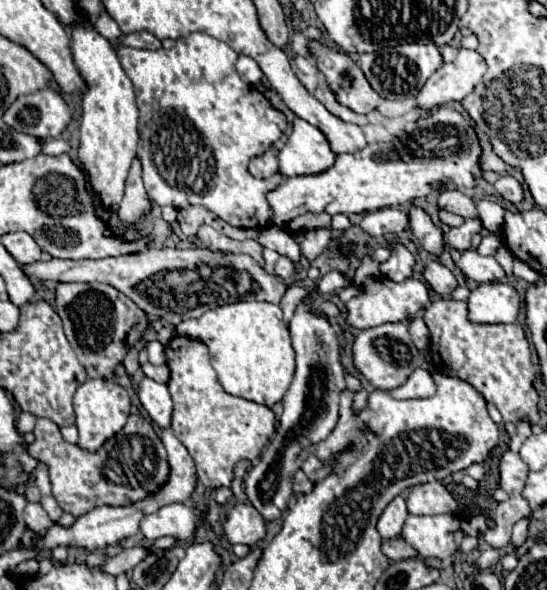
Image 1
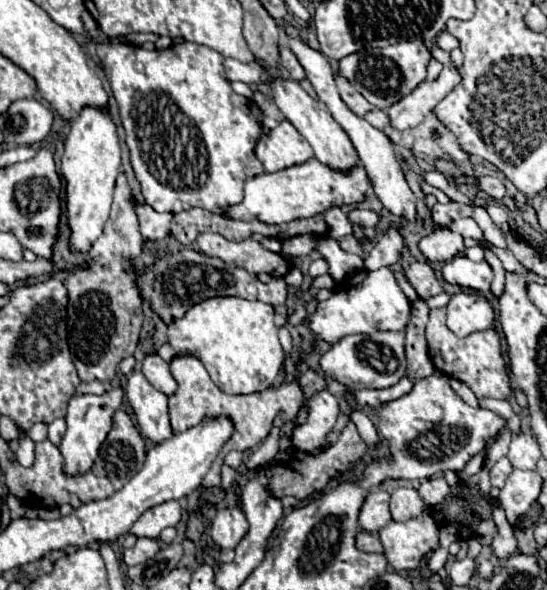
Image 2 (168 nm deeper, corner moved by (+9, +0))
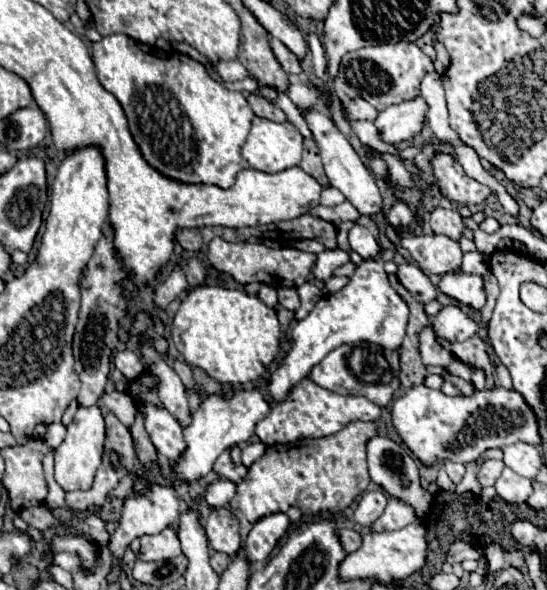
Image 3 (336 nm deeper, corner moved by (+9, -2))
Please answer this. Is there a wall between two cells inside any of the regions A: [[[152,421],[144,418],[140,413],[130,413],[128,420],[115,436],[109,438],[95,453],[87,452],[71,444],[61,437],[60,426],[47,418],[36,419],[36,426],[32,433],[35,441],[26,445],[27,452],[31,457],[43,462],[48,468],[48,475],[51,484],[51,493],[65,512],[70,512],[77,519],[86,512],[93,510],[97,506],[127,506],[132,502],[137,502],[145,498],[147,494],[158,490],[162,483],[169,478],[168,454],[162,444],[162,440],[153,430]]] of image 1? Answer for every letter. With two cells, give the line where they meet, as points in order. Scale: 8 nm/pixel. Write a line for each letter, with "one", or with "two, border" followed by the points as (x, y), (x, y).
A: one

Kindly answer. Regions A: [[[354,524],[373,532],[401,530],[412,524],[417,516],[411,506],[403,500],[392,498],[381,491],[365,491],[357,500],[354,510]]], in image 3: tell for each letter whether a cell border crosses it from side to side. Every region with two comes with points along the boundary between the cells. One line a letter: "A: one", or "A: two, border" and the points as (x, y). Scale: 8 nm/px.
A: two, border (388, 496), (385, 508), (368, 528)

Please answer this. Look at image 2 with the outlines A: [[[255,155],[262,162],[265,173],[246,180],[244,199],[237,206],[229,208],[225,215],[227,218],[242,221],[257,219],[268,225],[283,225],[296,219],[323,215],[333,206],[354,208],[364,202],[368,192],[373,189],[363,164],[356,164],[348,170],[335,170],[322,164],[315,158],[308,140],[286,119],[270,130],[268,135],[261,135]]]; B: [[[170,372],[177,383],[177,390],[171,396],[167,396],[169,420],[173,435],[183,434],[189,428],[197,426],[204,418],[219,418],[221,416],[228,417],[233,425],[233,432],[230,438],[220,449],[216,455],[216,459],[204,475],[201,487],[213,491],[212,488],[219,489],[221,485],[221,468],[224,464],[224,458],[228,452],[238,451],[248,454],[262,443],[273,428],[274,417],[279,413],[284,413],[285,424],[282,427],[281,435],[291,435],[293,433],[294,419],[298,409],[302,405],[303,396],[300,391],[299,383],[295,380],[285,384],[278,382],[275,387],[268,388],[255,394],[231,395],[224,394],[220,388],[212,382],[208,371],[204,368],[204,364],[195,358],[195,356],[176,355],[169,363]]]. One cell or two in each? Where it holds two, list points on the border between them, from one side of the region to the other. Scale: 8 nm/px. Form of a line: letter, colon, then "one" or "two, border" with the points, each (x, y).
A: two, border (314, 157), (312, 156), (297, 165), (277, 171), (265, 172)
B: one

